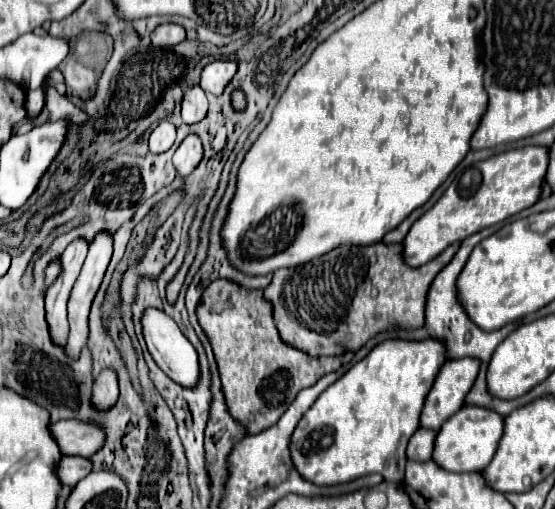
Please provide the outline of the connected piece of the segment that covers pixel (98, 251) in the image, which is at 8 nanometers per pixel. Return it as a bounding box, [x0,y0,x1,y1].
[64,230,112,358]

